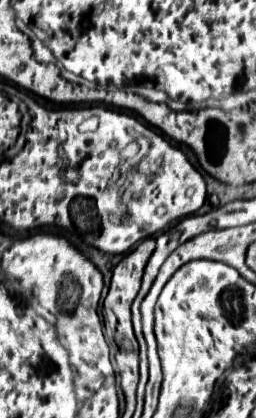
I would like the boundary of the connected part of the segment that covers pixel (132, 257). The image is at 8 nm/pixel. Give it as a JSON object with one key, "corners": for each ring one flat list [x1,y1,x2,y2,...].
{"corners":[[144,239,134,247,132,253,128,253,114,269,110,291,104,299,104,305,110,307,118,317,118,339,134,339,132,331,132,319,130,319,130,305,140,289,140,279,144,273,144,267,154,251,156,241]]}

